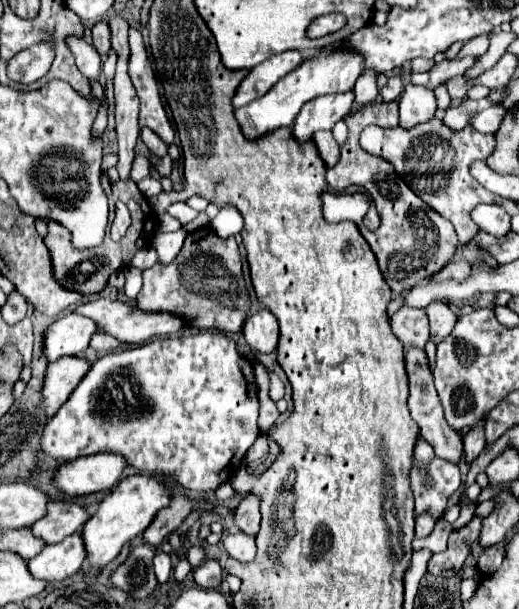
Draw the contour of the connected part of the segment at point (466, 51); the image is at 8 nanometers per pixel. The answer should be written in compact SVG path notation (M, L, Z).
M482 34L482 36L476 36L476 38L468 40L468 42L462 46L462 50L456 54L456 60L464 58L464 56L470 56L470 54L482 56L486 50L488 50L488 36Z

